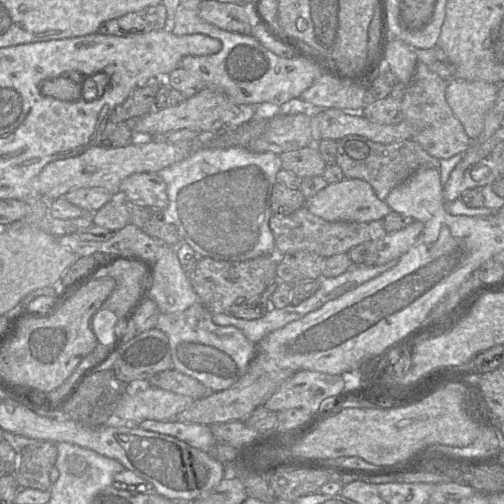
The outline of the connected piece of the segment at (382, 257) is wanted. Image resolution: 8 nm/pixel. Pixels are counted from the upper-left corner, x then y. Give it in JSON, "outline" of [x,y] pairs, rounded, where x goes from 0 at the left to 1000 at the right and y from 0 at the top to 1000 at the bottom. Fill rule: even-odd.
{"outline":[[[821,438],[796,456],[768,462],[762,472],[740,478],[740,500],[724,512],[720,524],[750,528],[792,514],[823,484],[839,456],[839,442]]]}

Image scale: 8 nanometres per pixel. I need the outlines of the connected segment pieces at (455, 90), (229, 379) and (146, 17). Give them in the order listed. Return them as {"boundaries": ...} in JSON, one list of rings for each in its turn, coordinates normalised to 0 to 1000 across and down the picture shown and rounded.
{"boundaries":[[[[905,153],[885,161],[887,204],[927,270],[944,276],[960,254],[964,224],[984,200],[990,169]]],[[[393,599],[359,619],[317,621],[310,651],[333,669],[345,732],[391,752],[423,778],[435,778],[460,768],[488,742],[498,716],[512,700],[512,687],[494,677],[476,653],[464,647],[429,645],[421,625],[409,609]]],[[[323,6],[204,44],[194,62],[202,69],[254,71],[335,56],[335,20]]]]}

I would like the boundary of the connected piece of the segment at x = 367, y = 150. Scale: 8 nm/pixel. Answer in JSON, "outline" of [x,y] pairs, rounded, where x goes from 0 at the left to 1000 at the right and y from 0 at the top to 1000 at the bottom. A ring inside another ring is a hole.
{"outline":[[[688,268],[669,280],[667,325],[687,355],[716,355],[740,373],[746,389],[766,399],[774,379],[833,333],[863,333],[873,343],[873,315],[849,306],[817,276],[756,286],[720,270]]]}

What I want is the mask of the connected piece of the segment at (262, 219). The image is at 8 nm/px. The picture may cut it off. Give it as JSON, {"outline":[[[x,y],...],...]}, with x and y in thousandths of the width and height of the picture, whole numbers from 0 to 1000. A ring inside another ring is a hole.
{"outline":[[[484,292],[393,294],[369,315],[312,341],[331,365],[335,405],[323,417],[325,433],[349,448],[363,478],[381,490],[395,512],[490,518],[518,508],[548,508],[534,437],[540,429],[540,377],[556,337],[556,312],[540,302],[506,304]]]}

